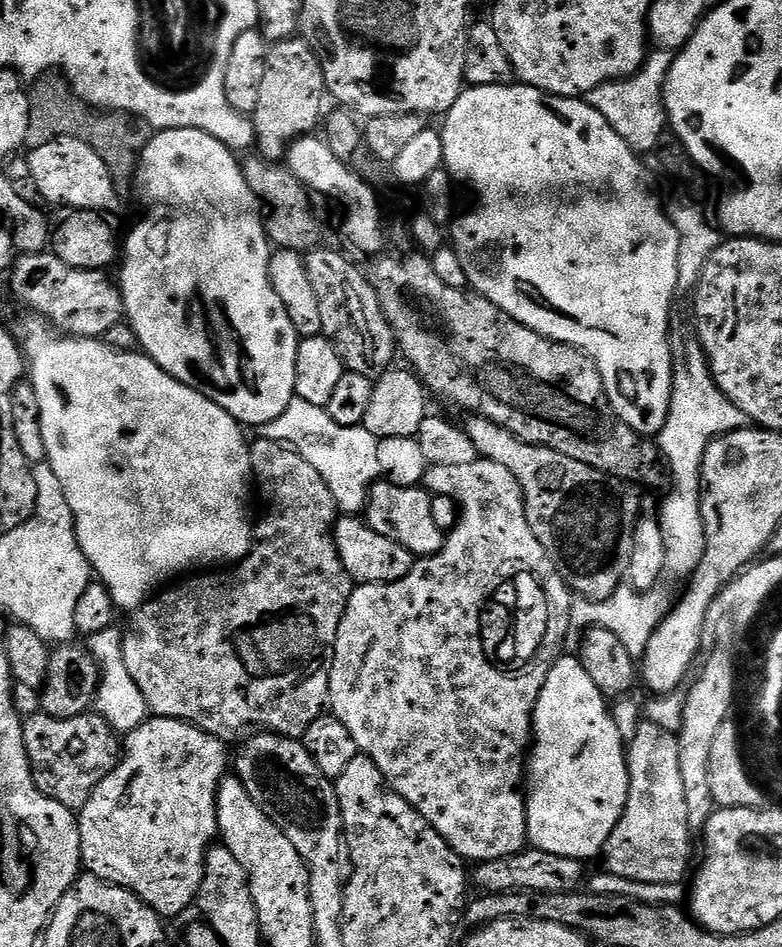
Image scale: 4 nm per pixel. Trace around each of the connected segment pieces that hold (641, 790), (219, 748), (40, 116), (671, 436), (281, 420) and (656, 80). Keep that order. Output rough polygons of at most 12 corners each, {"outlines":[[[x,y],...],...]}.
{"outlines":[[[641,719],[607,875],[681,883],[692,856],[676,732]],[[152,716],[79,809],[80,858],[195,905],[225,741]],[[58,72],[31,85],[25,147],[98,150],[124,193],[154,126],[90,109]],[[694,312],[670,321],[672,397],[658,437],[670,477],[666,572],[704,557],[700,463],[749,427],[714,382]],[[293,398],[265,440],[302,454],[341,513],[367,509],[377,437]],[[673,52],[588,92],[588,104],[634,153],[666,128],[663,88]]]}

